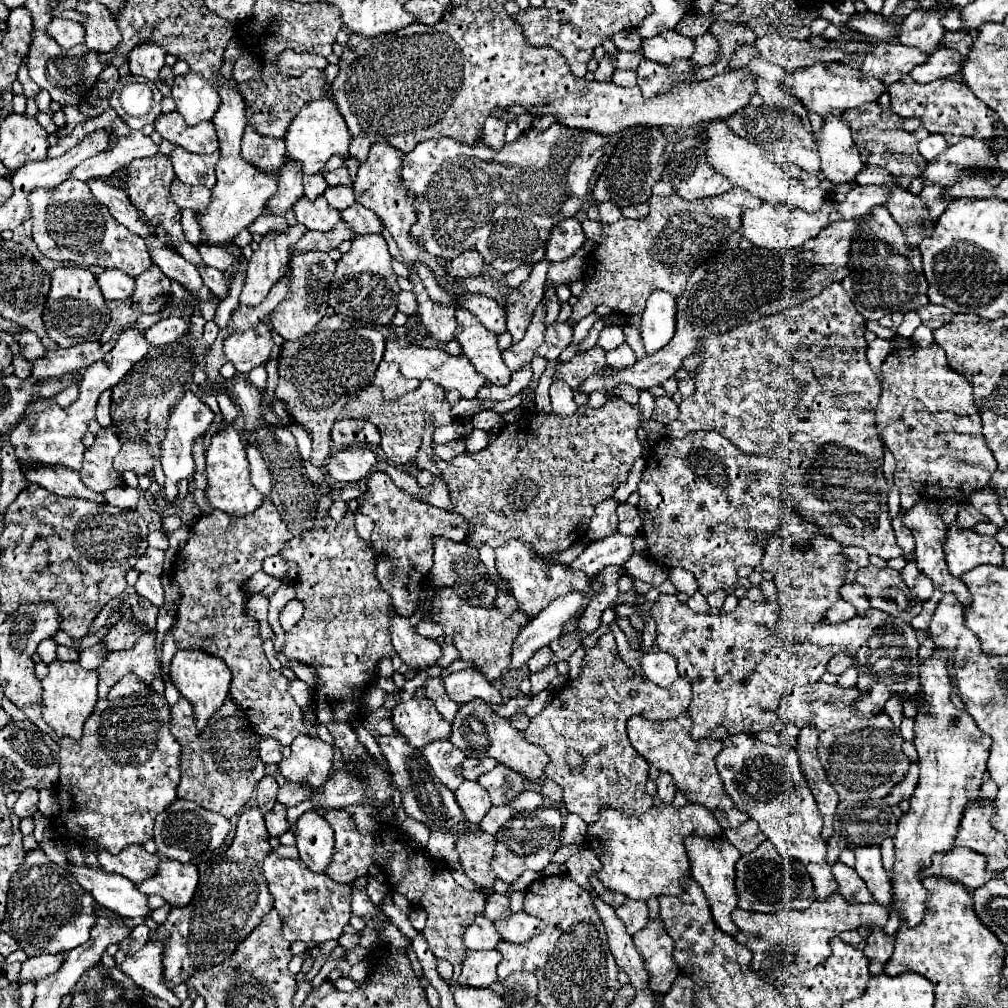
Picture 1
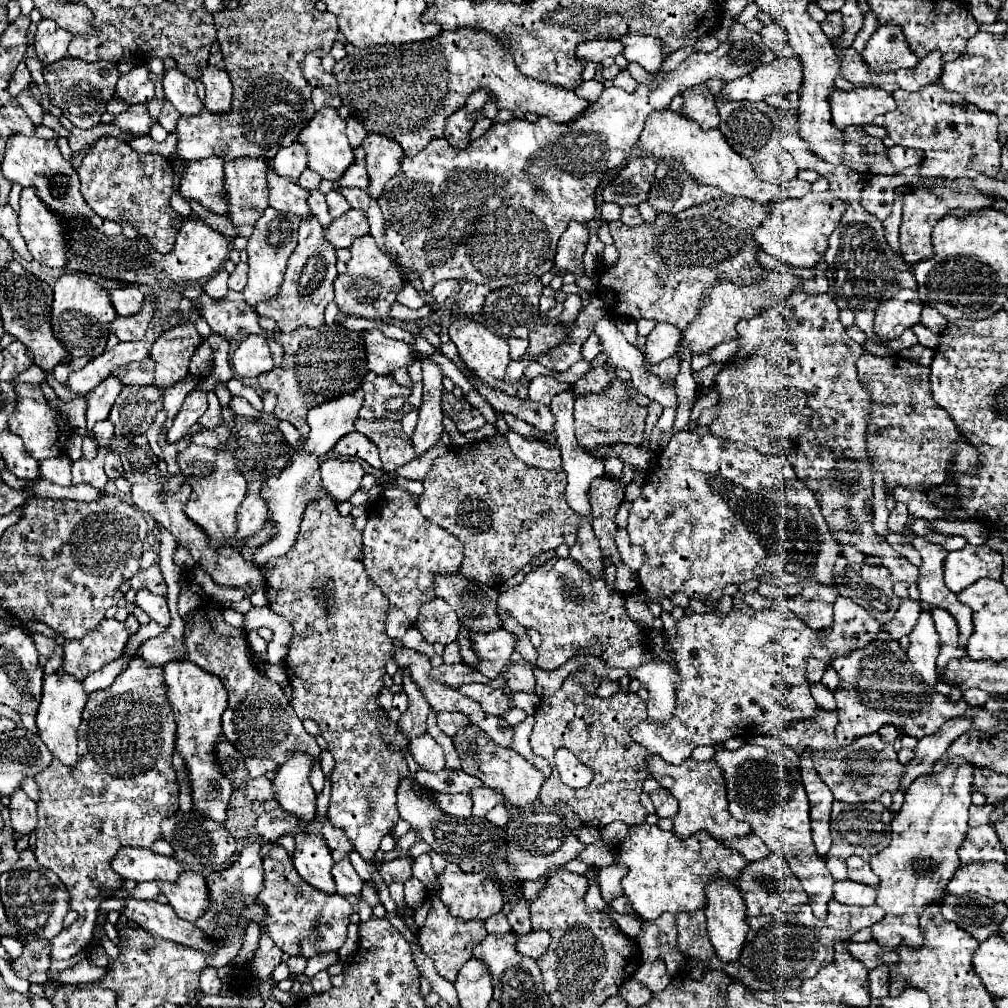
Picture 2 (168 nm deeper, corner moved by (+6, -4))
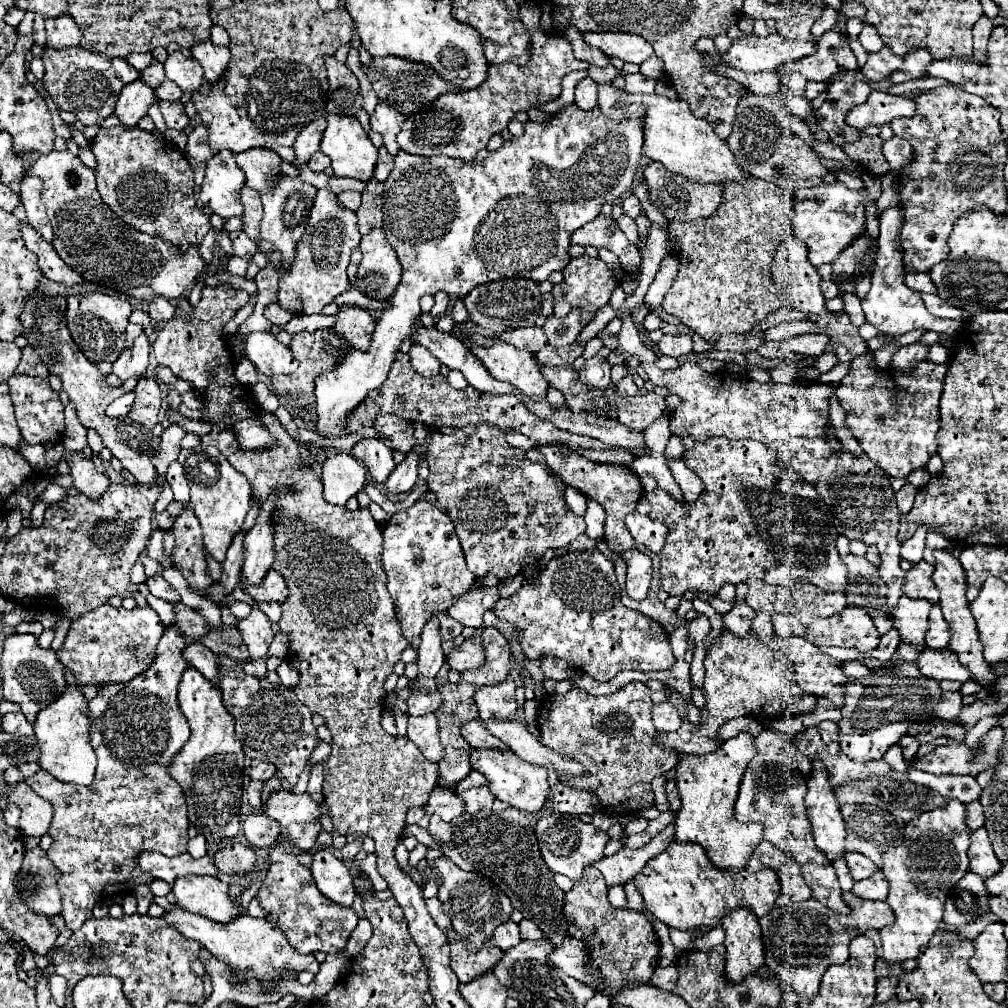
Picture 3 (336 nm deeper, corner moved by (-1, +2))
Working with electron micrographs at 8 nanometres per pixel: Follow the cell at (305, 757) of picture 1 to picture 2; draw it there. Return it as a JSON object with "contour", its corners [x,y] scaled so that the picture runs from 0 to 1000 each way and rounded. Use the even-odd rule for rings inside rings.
{"contour":[[[291,748],[283,760],[277,762],[271,776],[277,800],[297,812],[297,817],[307,817],[313,812],[313,786],[307,778],[307,764],[311,752],[305,748]]]}

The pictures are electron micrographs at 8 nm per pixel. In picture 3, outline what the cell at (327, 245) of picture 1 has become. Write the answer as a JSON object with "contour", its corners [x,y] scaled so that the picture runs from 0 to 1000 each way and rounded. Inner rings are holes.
{"contour":[[[367,179],[365,187],[359,190],[359,202],[353,208],[355,228],[365,232],[369,226],[379,226],[381,210],[379,210],[379,188],[381,183],[375,179]]]}

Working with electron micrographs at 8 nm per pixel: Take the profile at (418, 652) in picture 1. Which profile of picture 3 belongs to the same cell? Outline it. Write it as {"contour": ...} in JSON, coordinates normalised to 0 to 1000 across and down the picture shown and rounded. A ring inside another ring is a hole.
{"contour":[[[506,712],[506,714],[482,714],[480,716],[482,724],[494,730],[508,746],[518,750],[518,754],[524,754],[534,760],[544,760],[548,758],[552,762],[552,768],[562,766],[565,770],[577,770],[579,762],[571,754],[562,754],[556,748],[548,746],[540,738],[536,738],[522,722],[520,716]]]}

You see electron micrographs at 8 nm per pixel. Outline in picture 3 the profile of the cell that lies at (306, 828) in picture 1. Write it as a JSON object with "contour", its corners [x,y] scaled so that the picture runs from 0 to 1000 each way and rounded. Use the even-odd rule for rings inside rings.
{"contour":[[[317,839],[310,847],[310,859],[308,865],[313,873],[315,883],[339,899],[349,899],[349,893],[353,889],[349,869],[345,859],[335,853],[327,841]]]}

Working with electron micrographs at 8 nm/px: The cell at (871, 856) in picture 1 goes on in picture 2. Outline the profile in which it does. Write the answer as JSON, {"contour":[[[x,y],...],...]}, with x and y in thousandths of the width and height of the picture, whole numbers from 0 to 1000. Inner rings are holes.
{"contour":[[[852,849],[840,851],[840,865],[842,865],[842,873],[846,873],[846,875],[854,875],[854,877],[860,877],[866,881],[872,879],[872,871],[866,867],[864,859]]]}

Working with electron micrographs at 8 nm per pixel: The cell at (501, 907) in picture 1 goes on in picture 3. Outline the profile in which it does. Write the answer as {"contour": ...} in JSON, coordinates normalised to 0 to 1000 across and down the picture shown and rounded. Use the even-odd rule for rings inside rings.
{"contour":[[[502,913],[492,921],[488,931],[490,931],[492,938],[496,938],[498,942],[508,940],[508,938],[512,938],[516,935],[516,919],[510,913]]]}

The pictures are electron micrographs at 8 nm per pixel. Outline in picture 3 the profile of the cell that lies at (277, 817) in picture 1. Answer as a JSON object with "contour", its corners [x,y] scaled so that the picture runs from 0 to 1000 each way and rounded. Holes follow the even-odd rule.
{"contour":[[[250,808],[242,813],[242,829],[250,841],[268,841],[278,831],[278,817],[264,808]]]}

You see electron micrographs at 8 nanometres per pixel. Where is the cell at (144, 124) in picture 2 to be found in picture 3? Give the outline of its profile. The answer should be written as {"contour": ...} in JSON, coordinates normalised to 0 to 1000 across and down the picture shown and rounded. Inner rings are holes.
{"contour":[[[159,99],[157,101],[159,105],[159,111],[167,123],[167,127],[173,127],[173,129],[181,129],[185,123],[187,123],[187,115],[183,111],[183,105],[181,101],[165,101],[165,99]]]}

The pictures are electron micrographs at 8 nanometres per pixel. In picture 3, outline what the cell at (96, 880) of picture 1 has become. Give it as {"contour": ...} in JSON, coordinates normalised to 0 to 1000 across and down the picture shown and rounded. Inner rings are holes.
{"contour":[[[173,897],[171,903],[163,905],[161,911],[167,919],[175,921],[185,933],[198,935],[204,942],[210,944],[212,950],[224,954],[228,960],[232,960],[234,964],[246,970],[260,972],[264,978],[270,978],[270,974],[274,974],[278,962],[292,960],[292,962],[306,962],[313,966],[317,958],[310,946],[296,946],[292,940],[288,940],[284,929],[276,921],[272,921],[266,913],[260,913],[260,911],[250,911],[246,907],[240,907],[226,917],[218,917],[202,909],[183,905],[177,897]]]}

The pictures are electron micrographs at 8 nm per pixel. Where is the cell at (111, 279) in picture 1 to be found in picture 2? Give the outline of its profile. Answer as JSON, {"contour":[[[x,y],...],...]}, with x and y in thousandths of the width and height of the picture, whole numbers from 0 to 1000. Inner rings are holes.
{"contour":[[[134,284],[116,286],[116,288],[110,288],[108,292],[110,292],[110,300],[118,313],[136,312],[136,308],[140,308],[140,304],[144,300],[144,292]]]}

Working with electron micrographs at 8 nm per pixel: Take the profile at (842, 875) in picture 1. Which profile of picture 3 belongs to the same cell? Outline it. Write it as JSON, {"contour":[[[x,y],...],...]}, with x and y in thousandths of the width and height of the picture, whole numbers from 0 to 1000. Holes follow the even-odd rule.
{"contour":[[[875,865],[865,867],[863,871],[847,875],[845,887],[857,893],[879,893],[881,889],[881,873],[877,871]]]}

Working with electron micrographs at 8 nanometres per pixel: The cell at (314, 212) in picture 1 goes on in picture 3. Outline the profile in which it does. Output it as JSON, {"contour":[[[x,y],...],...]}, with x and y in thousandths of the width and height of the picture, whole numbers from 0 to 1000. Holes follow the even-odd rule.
{"contour":[[[248,147],[246,151],[232,153],[232,157],[244,173],[244,183],[256,190],[266,190],[268,188],[266,179],[270,175],[280,173],[278,169],[280,157],[274,155],[274,151],[266,151],[264,147]]]}

